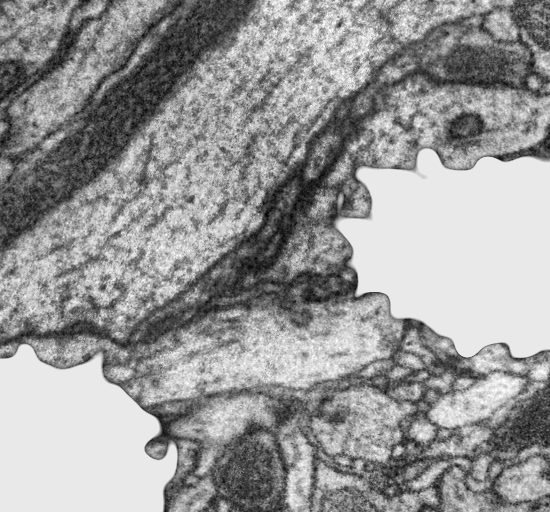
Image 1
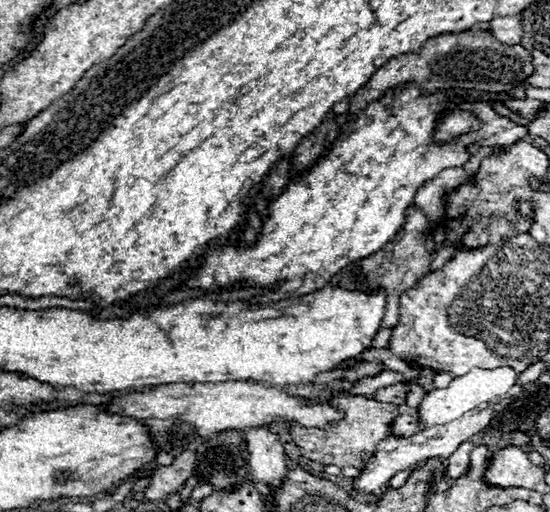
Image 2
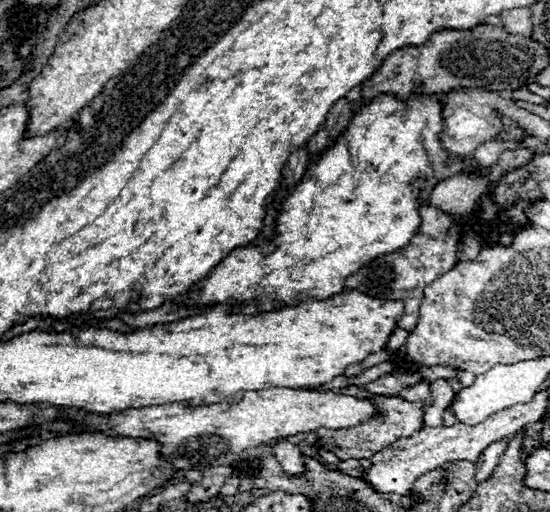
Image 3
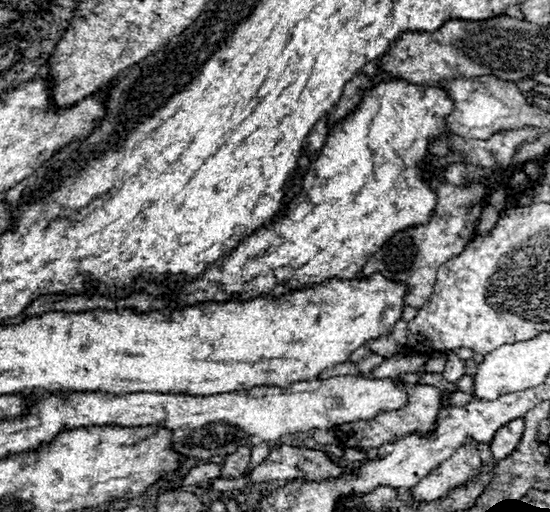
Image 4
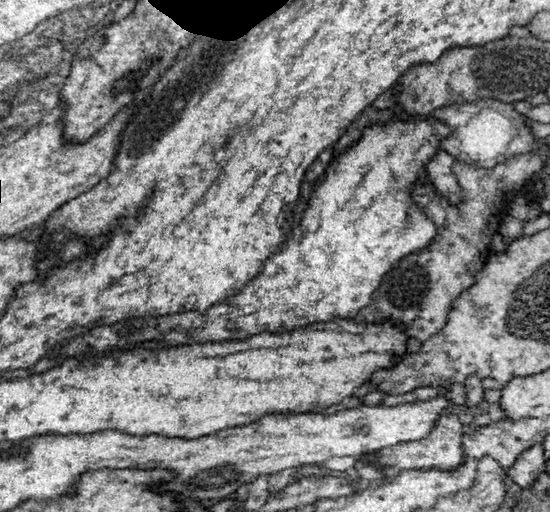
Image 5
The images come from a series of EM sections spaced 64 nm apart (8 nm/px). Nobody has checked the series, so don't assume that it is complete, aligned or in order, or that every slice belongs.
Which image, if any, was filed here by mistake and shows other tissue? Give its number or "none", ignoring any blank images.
none

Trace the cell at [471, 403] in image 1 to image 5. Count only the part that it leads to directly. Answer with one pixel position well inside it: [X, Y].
[529, 397]

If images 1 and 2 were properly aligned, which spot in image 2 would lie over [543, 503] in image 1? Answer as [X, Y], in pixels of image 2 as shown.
[516, 496]

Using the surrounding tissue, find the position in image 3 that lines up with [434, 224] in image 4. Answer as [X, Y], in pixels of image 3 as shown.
[418, 243]

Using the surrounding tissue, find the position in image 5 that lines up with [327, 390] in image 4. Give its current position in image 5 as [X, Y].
[341, 421]

